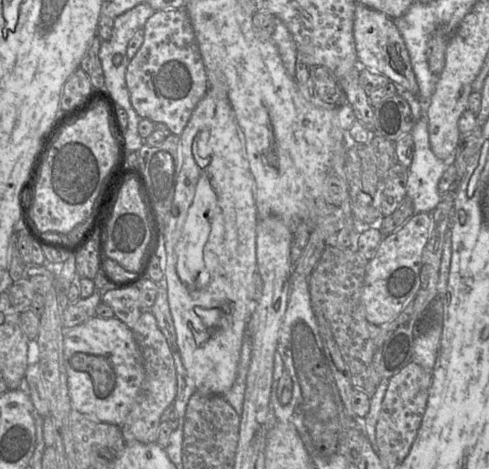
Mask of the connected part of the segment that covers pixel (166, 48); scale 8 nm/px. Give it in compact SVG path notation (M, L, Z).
M175 8L155 11L143 30L144 41L130 59L125 75L131 104L140 118L164 123L171 134L180 136L208 90L207 71L193 27L187 12Z

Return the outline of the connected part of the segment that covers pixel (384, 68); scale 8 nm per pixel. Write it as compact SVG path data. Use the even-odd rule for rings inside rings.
M357 4L354 12L353 37L359 67L383 74L397 87L419 96L406 45L393 19L373 8Z

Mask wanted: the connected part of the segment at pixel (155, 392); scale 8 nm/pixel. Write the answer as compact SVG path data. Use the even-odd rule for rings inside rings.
M150 310L141 313L132 332L140 350L144 379L129 414L120 426L121 434L126 443L156 443L161 416L168 406L173 405L176 396L176 369L168 343Z

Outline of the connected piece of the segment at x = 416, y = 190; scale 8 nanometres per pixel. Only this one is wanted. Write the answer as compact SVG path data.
M420 100L422 115L411 130L414 142L412 163L408 168L407 195L412 199L415 213L433 212L442 199L439 181L452 159L438 158L430 146L426 111L429 100Z

